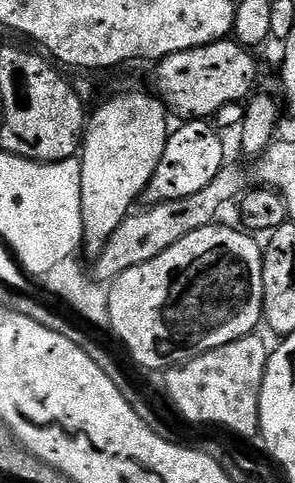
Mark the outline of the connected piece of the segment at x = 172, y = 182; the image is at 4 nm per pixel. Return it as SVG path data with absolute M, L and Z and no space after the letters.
M190 119L171 132L170 138L166 140L164 155L160 155L156 175L152 175L144 194L147 206L159 205L172 199L188 199L188 195L204 191L204 187L208 187L208 183L220 175L222 166L228 161L226 145L210 124L206 119Z

